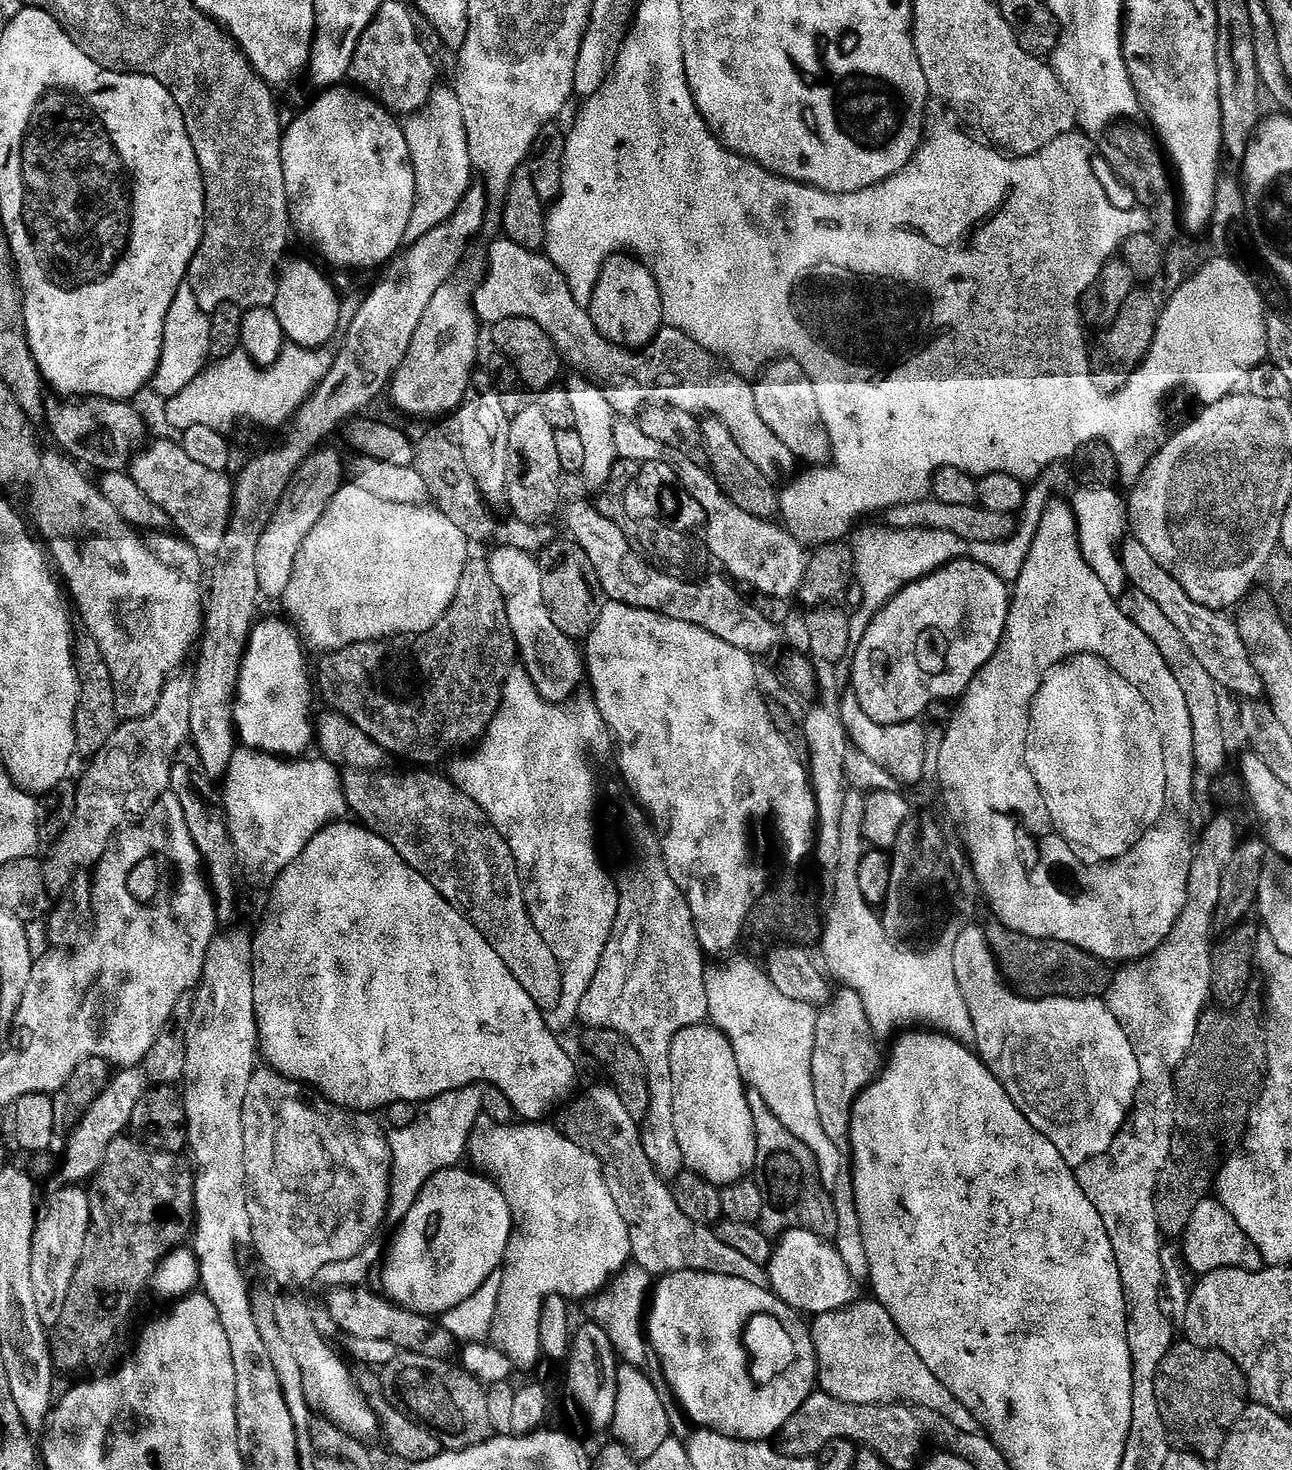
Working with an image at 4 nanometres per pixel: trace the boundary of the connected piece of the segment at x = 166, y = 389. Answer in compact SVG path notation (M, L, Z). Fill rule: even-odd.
M182 286L176 291L174 302L166 314L162 354L152 378L151 391L156 391L161 398L167 398L186 390L194 378L198 378L209 363L210 357L210 316L198 306L191 288Z

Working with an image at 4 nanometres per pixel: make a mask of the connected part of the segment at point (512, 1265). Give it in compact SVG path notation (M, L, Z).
M491 1122L477 1123L472 1133L468 1136L467 1159L472 1159L471 1167L477 1173L483 1174L496 1185L499 1192L506 1198L506 1202L512 1211L512 1237L508 1243L508 1253L504 1256L502 1265L502 1284L501 1293L498 1294L497 1312L494 1314L493 1326L490 1335L490 1344L502 1352L512 1363L513 1369L517 1373L528 1372L539 1361L542 1356L538 1351L538 1324L539 1314L542 1312L542 1304L544 1300L552 1295L560 1295L568 1302L574 1300L587 1301L589 1298L595 1297L608 1283L613 1280L624 1267L632 1260L630 1236L627 1233L627 1226L622 1220L622 1216L618 1214L614 1201L607 1193L603 1178L600 1172L599 1162L586 1150L575 1145L574 1142L568 1141L566 1137L561 1136L559 1131L548 1122L513 1122L511 1124L493 1124Z

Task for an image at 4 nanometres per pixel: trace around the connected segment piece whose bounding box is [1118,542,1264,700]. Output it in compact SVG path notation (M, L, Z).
M1139 542L1131 543L1121 543L1118 548L1120 562L1129 585L1135 591L1146 594L1146 598L1151 598L1158 605L1158 610L1162 610L1162 614L1166 614L1166 618L1174 622L1174 630L1182 634L1190 654L1194 654L1202 670L1206 670L1206 674L1214 678L1217 689L1225 693L1233 692L1236 696L1244 696L1240 698L1260 700L1264 694L1262 678L1258 678L1258 670L1254 670L1254 664L1250 662L1248 651L1235 623L1231 619L1228 621L1223 611L1194 602L1194 598L1190 598L1190 594L1182 590L1180 583L1152 557L1146 546L1142 546Z

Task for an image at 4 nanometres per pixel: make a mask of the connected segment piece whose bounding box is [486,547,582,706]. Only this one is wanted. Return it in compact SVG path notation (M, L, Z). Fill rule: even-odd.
M497 547L495 551L492 557L487 557L486 563L494 586L504 599L508 630L516 642L519 663L543 700L563 705L563 700L579 686L580 680L582 684L581 653L572 645L575 644L573 637L562 634L550 618L542 598L542 574L537 557L513 548Z

